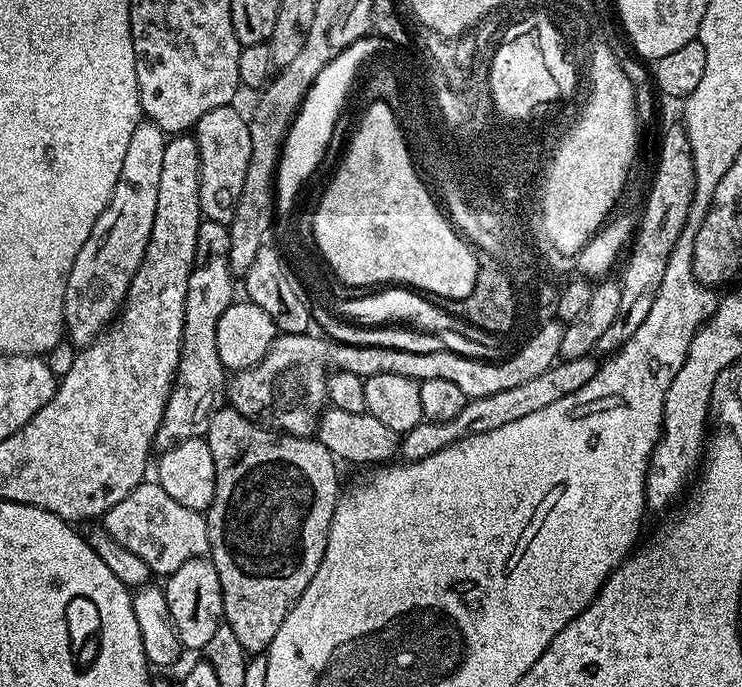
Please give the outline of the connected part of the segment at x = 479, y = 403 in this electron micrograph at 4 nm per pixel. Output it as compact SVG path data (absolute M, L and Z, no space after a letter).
M595 355L574 358L573 360L560 360L542 374L521 382L511 390L502 390L499 394L486 394L486 398L468 400L462 414L458 418L450 418L450 422L422 422L414 426L414 430L403 433L399 455L405 461L411 462L430 458L438 450L450 446L459 440L466 440L474 434L486 434L486 430L498 430L498 426L507 426L510 422L518 422L518 418L526 418L526 414L535 414L546 406L558 402L558 398L566 398L566 394L574 394L594 378L598 367Z

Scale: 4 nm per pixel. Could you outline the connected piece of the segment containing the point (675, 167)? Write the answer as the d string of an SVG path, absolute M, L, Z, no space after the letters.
M676 122L664 132L660 140L660 161L656 164L656 177L652 180L652 189L648 192L648 201L644 204L644 213L639 213L639 227L631 241L628 261L623 261L624 273L618 276L618 283L622 290L622 302L618 305L618 314L614 322L598 338L596 352L615 354L620 347L646 322L646 317L654 307L654 298L658 298L658 286L662 286L662 274L666 274L666 262L670 262L670 254L676 249L680 236L685 235L686 226L689 227L688 215L692 209L692 195L694 194L694 162L687 134L684 133L683 123Z

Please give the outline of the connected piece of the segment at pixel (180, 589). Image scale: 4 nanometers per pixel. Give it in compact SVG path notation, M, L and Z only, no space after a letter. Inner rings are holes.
M203 556L190 558L190 562L174 570L163 581L166 594L166 606L170 606L170 618L176 627L176 633L185 649L202 650L214 630L218 630L224 619L224 603L222 602L222 582L218 582L218 570L211 559Z

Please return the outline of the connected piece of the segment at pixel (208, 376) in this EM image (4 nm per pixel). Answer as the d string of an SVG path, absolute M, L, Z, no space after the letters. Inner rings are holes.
M201 219L198 226L198 246L190 282L186 282L186 314L182 326L182 344L176 379L172 381L170 398L156 431L157 453L170 450L187 440L208 435L208 423L215 412L226 404L226 370L218 358L218 318L234 303L232 296L234 273L230 266L230 234L228 225Z

